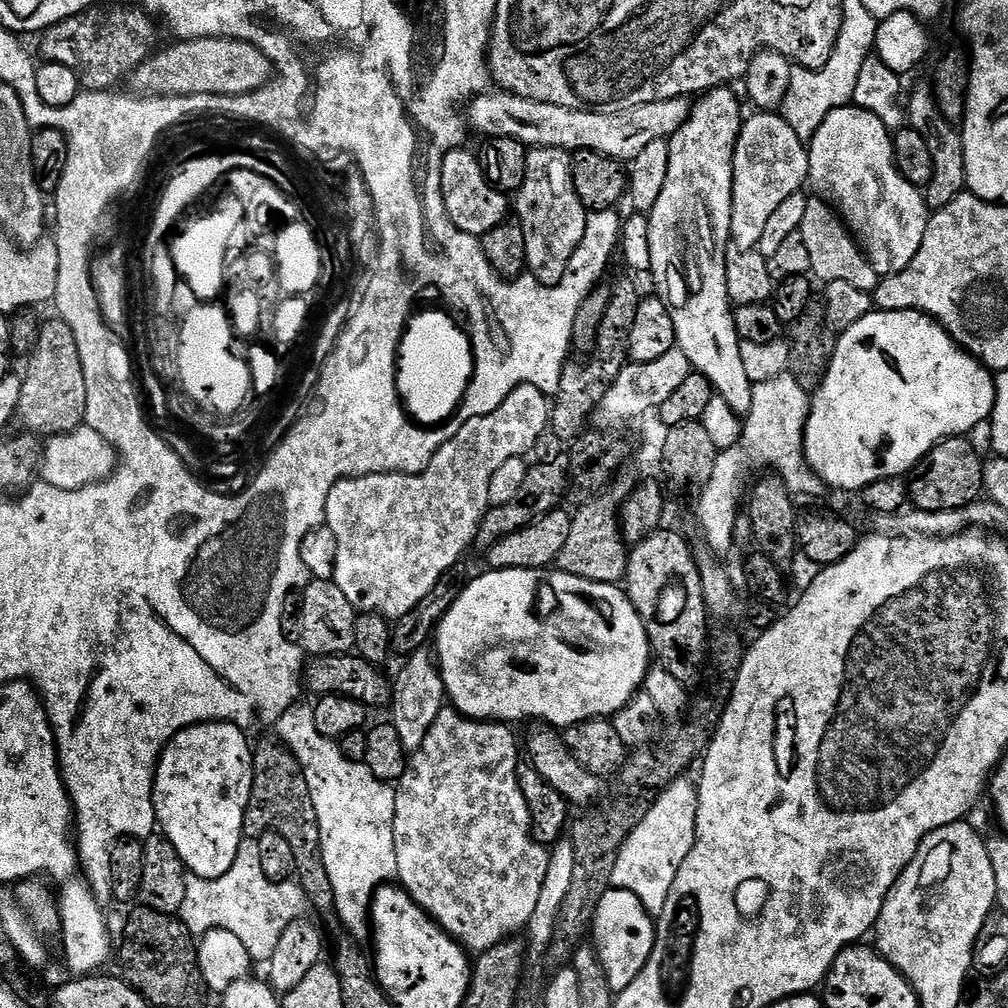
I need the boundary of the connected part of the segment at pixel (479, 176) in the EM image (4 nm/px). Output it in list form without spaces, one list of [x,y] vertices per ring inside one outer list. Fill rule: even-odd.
[[[453,150],[444,155],[440,195],[454,226],[466,234],[483,238],[487,232],[494,230],[494,226],[509,219],[510,200],[505,193],[492,187],[492,183],[484,177],[484,168],[479,159],[464,151]]]

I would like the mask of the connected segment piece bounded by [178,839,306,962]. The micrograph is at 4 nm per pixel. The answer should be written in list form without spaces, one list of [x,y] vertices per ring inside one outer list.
[[[245,839],[238,850],[238,858],[234,858],[234,866],[230,866],[226,874],[213,880],[207,876],[189,875],[186,882],[186,902],[182,902],[182,910],[178,916],[193,937],[199,938],[212,928],[230,930],[230,934],[235,934],[242,941],[242,946],[246,946],[253,961],[267,962],[274,954],[278,938],[282,938],[286,926],[305,915],[304,908],[306,909],[306,897],[303,887],[296,882],[268,880],[266,874],[262,874],[262,866],[256,857],[256,841]]]

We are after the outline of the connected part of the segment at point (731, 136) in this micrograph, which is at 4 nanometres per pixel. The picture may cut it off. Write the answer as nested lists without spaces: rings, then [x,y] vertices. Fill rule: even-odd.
[[[728,86],[712,88],[710,91],[703,93],[700,100],[691,105],[691,112],[688,120],[676,133],[668,140],[668,149],[670,150],[670,170],[666,170],[666,186],[662,186],[662,194],[658,197],[658,202],[654,202],[652,211],[647,217],[649,226],[649,250],[650,250],[650,278],[657,284],[658,295],[669,308],[672,309],[674,318],[674,330],[676,331],[676,343],[684,351],[686,358],[691,362],[695,371],[701,372],[704,377],[712,383],[715,395],[722,397],[740,417],[747,417],[750,406],[752,405],[752,386],[750,378],[746,378],[746,370],[742,367],[742,343],[735,328],[735,318],[733,316],[734,305],[728,298],[726,290],[726,254],[730,247],[732,238],[732,183],[734,182],[734,150],[740,137],[740,126],[742,115],[740,116],[740,100],[732,93],[733,89]]]

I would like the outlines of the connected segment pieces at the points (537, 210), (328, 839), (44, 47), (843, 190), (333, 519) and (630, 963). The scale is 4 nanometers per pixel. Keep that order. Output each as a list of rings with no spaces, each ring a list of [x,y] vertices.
[[[528,148],[526,178],[520,191],[515,193],[514,212],[522,226],[522,234],[526,234],[527,275],[542,282],[542,286],[552,288],[560,284],[586,234],[589,213],[578,198],[578,190],[574,190],[572,158],[567,151]]]
[[[297,702],[290,706],[290,710],[286,710],[286,714],[282,714],[282,718],[276,721],[274,725],[275,735],[282,741],[284,747],[289,748],[298,758],[298,762],[302,766],[302,770],[306,774],[306,782],[310,786],[310,794],[314,798],[314,810],[318,810],[318,818],[320,819],[320,837],[322,838],[322,854],[324,855],[324,865],[326,866],[326,874],[330,874],[330,882],[334,886],[334,898],[336,899],[335,915],[340,915],[340,920],[349,928],[351,935],[356,938],[360,936],[367,937],[370,932],[370,913],[372,910],[372,898],[376,892],[385,883],[387,876],[390,878],[396,876],[396,855],[394,854],[394,814],[396,813],[396,793],[397,789],[391,783],[374,778],[374,774],[370,774],[368,767],[364,763],[359,764],[350,758],[346,758],[342,754],[339,743],[334,740],[327,740],[325,736],[318,730],[318,726],[314,722],[314,707],[311,703]]]
[[[108,4],[88,8],[44,29],[40,52],[50,64],[70,66],[81,85],[89,92],[107,92],[129,79],[153,52],[148,48],[150,36],[158,36],[158,24],[143,7],[127,8],[124,4]]]
[[[855,106],[835,108],[818,126],[814,138],[807,145],[808,149],[808,184],[819,199],[825,200],[836,209],[841,220],[848,226],[848,231],[856,237],[856,243],[864,252],[864,257],[874,266],[879,276],[893,276],[918,254],[922,238],[928,229],[930,209],[925,193],[915,188],[896,168],[894,150],[892,149],[893,133],[874,113]]]
[[[519,384],[502,402],[502,406],[498,406],[498,410],[494,410],[482,418],[470,418],[470,422],[466,422],[466,426],[462,426],[462,430],[458,430],[458,434],[454,434],[454,438],[447,440],[436,451],[430,466],[426,466],[424,472],[419,472],[416,476],[405,476],[403,472],[383,472],[373,476],[349,476],[346,480],[339,480],[330,490],[330,498],[326,502],[326,514],[324,515],[326,527],[332,531],[334,538],[338,541],[338,558],[332,575],[332,580],[338,586],[338,590],[342,590],[342,594],[346,594],[349,602],[360,612],[376,612],[380,616],[386,617],[390,622],[401,620],[406,614],[410,614],[410,610],[414,610],[414,606],[418,606],[418,602],[422,602],[422,598],[426,598],[426,594],[430,594],[430,590],[434,590],[434,582],[438,582],[438,578],[442,578],[442,574],[446,574],[451,568],[457,567],[461,563],[460,555],[468,547],[470,549],[473,547],[482,518],[487,514],[490,507],[488,503],[490,478],[494,478],[498,466],[510,462],[510,458],[527,457],[528,451],[539,442],[540,435],[543,432],[547,433],[549,428],[549,397],[533,384]]]
[[[611,887],[598,902],[594,921],[594,947],[606,970],[606,978],[610,978],[613,993],[626,990],[626,986],[630,986],[630,982],[634,982],[636,975],[646,966],[658,943],[657,927],[657,921],[642,906],[642,902],[638,902],[638,898],[626,890]]]

